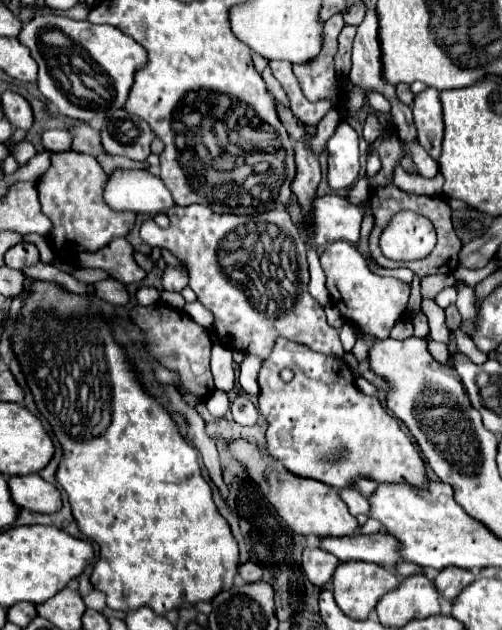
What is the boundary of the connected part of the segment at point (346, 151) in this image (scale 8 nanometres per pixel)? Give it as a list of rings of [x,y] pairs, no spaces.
[[[341,120],[329,138],[329,186],[333,190],[349,188],[359,174],[357,132],[347,120]]]

